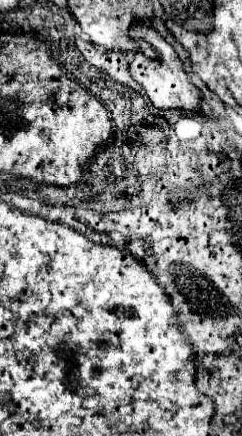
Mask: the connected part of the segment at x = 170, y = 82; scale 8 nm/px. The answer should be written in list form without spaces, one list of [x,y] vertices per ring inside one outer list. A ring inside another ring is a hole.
[[[137,20],[131,26],[131,38],[139,38],[145,40],[153,46],[153,50],[157,52],[157,58],[147,58],[141,50],[137,50],[133,54],[133,60],[129,62],[129,74],[135,82],[139,82],[147,94],[147,98],[153,102],[155,108],[183,108],[183,110],[195,110],[199,108],[199,100],[201,100],[201,92],[191,84],[189,76],[183,70],[183,64],[177,56],[177,52],[171,48],[171,44],[167,44],[147,22]]]

